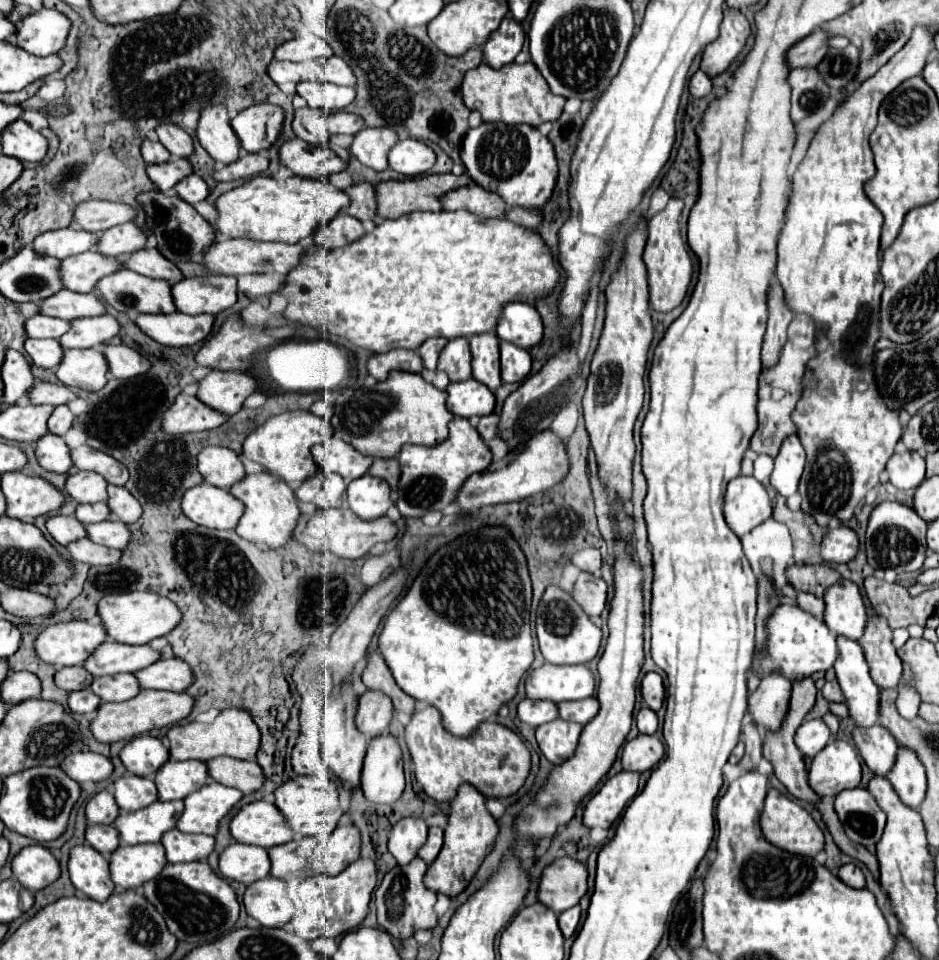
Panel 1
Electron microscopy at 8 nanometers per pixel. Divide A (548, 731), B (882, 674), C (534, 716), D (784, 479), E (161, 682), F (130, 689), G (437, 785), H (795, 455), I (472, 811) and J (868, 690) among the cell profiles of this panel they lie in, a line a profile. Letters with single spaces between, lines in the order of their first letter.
A
B
C
D H
E
F
G
I
J

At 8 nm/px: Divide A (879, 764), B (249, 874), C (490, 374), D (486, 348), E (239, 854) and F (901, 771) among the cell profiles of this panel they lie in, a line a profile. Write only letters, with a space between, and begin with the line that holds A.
A
B E
C D
F

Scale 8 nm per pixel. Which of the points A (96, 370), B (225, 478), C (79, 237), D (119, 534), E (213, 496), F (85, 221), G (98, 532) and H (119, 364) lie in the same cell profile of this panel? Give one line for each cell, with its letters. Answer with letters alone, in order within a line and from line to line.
A
B
C
D G
E
F
H

